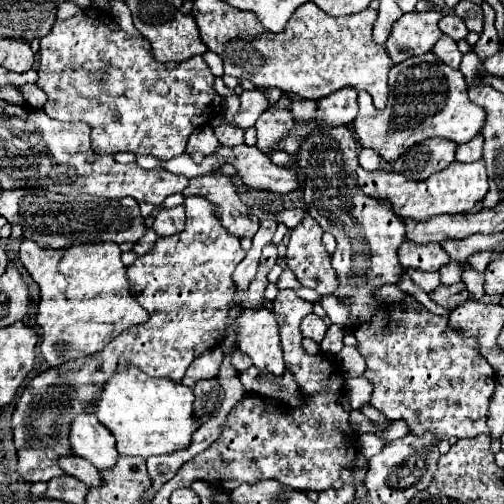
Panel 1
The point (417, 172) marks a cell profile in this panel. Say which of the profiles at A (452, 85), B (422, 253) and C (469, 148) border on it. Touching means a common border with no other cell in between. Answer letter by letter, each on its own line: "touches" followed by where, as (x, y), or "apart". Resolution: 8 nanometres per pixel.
A: touches (424, 140)
B: apart
C: touches (455, 152)

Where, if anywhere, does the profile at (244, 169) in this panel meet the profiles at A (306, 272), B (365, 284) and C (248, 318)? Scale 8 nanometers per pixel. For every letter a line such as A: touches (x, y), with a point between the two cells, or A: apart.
A: apart
B: touches (300, 177)
C: apart

